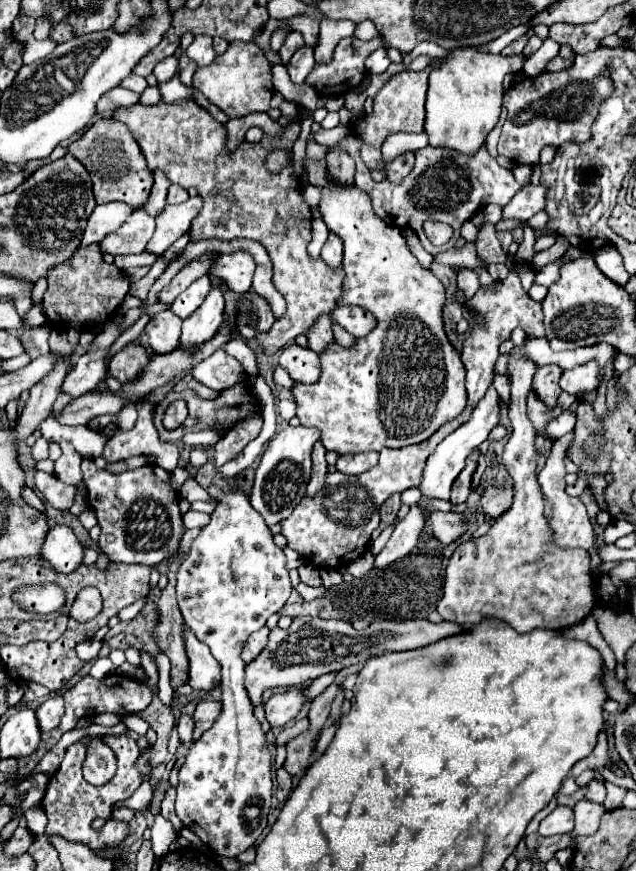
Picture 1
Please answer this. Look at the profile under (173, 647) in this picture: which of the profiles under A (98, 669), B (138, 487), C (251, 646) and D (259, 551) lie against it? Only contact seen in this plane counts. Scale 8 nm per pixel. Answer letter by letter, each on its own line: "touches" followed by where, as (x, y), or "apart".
A: apart
B: touches (179, 544)
C: apart
D: touches (190, 546)

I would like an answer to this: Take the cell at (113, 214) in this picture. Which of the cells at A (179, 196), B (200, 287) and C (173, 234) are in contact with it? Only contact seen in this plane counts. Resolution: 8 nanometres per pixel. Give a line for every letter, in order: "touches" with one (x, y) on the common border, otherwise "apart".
A: apart
B: apart
C: apart

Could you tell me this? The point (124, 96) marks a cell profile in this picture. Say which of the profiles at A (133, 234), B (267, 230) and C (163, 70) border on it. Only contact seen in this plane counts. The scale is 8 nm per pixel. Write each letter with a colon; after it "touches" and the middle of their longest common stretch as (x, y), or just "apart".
A: apart
B: touches (124, 107)
C: apart

